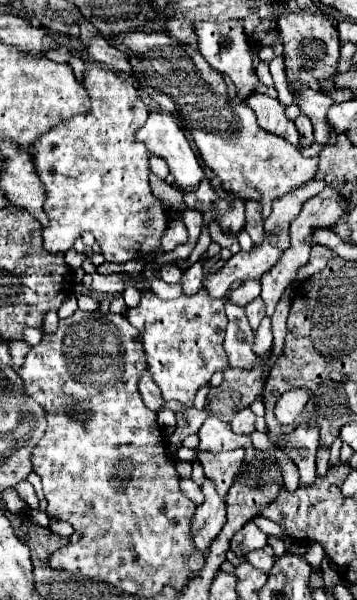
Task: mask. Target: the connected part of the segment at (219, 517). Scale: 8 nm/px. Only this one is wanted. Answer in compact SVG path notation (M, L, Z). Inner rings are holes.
M207 479L201 489L205 495L205 501L197 505L197 511L193 515L191 533L193 533L197 551L207 551L211 541L217 539L219 531L225 525L225 501L223 497L219 497L213 481Z

